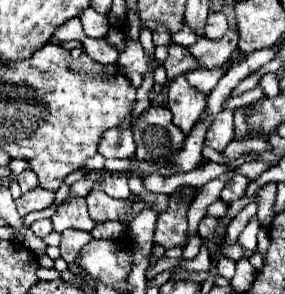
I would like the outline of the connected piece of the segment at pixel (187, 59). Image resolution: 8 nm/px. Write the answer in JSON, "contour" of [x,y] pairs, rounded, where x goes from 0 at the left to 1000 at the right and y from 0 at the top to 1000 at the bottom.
{"contour":[[[600,150],[593,190],[586,190],[586,204],[572,211],[572,231],[579,231],[579,245],[586,245],[586,279],[593,279],[593,272],[607,272],[607,265],[628,259],[628,252],[691,231],[691,218],[684,218],[684,204],[670,197],[670,184],[656,184],[656,163],[649,163],[649,156]]]}

